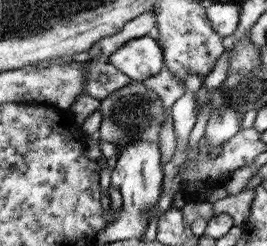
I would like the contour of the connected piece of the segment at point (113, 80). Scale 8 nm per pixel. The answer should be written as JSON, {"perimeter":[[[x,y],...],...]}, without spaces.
{"perimeter":[[[89,61],[85,64],[89,69],[85,76],[85,94],[103,100],[115,90],[123,88],[125,85],[133,82],[131,77],[119,71],[111,63],[102,63],[102,61]]]}

